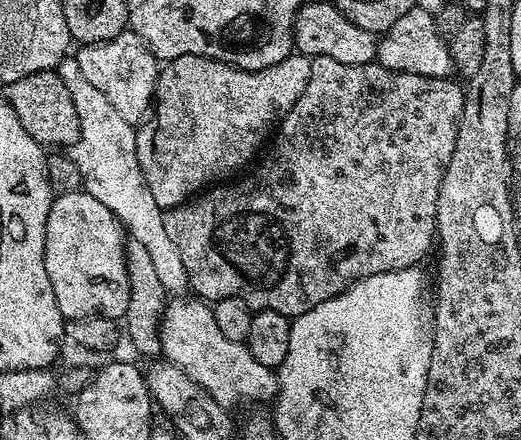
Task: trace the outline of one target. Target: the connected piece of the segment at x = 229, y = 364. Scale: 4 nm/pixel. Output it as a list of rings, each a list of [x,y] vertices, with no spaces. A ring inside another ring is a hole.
[[[171,299],[167,302],[167,309],[163,312],[163,324],[159,327],[159,338],[163,343],[162,356],[168,362],[176,365],[200,384],[224,409],[234,410],[234,405],[242,401],[267,401],[274,402],[279,392],[279,378],[276,370],[265,367],[265,363],[257,363],[253,355],[247,350],[246,344],[233,339],[225,339],[221,327],[217,327],[217,319],[213,319],[211,305],[202,299],[190,299],[191,301],[179,301],[183,299]]]

